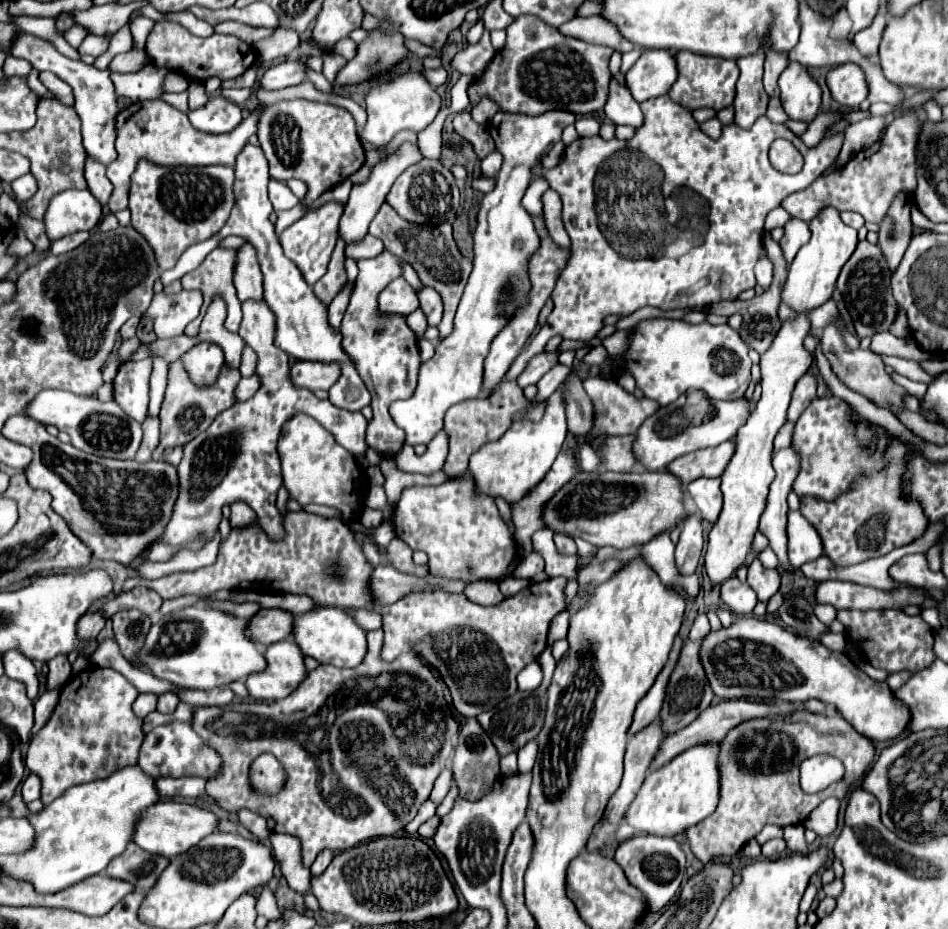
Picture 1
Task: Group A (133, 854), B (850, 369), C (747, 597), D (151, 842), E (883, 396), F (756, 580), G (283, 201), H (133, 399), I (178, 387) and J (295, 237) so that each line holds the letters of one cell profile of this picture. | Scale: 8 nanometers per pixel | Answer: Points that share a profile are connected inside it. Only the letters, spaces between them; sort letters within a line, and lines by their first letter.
A
B E
C
D
F
G
H
I
J

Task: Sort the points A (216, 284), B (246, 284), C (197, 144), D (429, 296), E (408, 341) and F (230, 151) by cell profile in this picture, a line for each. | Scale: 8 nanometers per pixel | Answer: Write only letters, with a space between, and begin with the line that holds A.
A
B
C F
D
E

